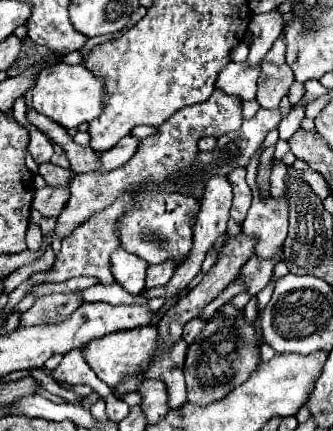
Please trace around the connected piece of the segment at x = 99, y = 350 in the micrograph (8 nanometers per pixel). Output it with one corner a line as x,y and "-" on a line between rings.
148,325
142,329
128,329
128,333
110,333
110,337
100,337
98,341
90,341
84,351
84,359
90,369
108,385
116,387
126,377
144,377
144,379
162,379
168,385
168,405
170,409
178,409
186,403
186,383
184,383
184,357
188,345
178,341
170,351
164,355
156,355
158,349
158,329

